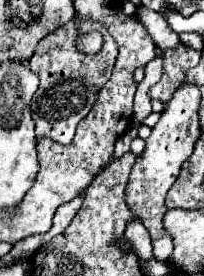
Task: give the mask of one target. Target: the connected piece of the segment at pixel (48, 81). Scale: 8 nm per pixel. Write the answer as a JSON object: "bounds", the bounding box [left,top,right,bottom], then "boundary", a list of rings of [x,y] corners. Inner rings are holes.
{"bounds":[29,19,117,145],"boundary":[[[73,19],[67,25],[63,25],[61,29],[55,29],[45,39],[41,39],[29,61],[29,67],[37,73],[37,77],[41,81],[39,89],[35,91],[33,101],[31,101],[37,137],[49,137],[63,145],[69,145],[69,141],[73,141],[77,123],[93,107],[93,103],[97,99],[97,91],[111,77],[111,69],[117,59],[117,45],[105,27],[101,27],[105,45],[93,57],[89,57],[77,49],[77,35],[79,35],[77,21]]]}

